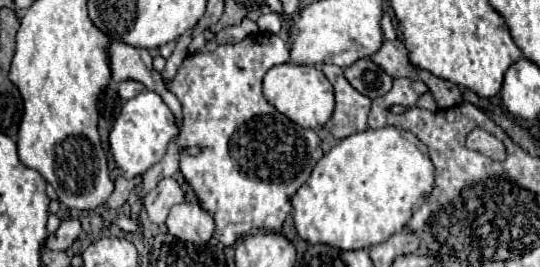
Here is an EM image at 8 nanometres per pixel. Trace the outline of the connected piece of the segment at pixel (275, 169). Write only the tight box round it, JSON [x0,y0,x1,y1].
[168,33,324,247]

